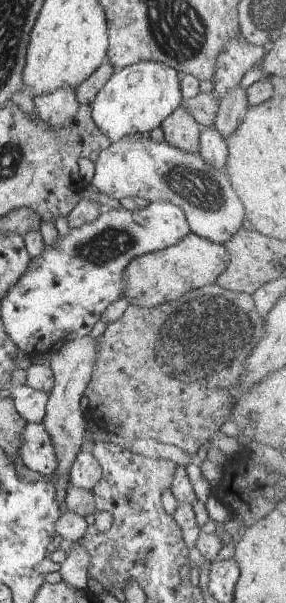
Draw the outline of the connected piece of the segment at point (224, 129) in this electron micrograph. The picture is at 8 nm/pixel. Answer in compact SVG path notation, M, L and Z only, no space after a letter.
M238 85L226 91L226 96L219 101L214 127L222 138L227 139L238 128L248 108L246 89Z

